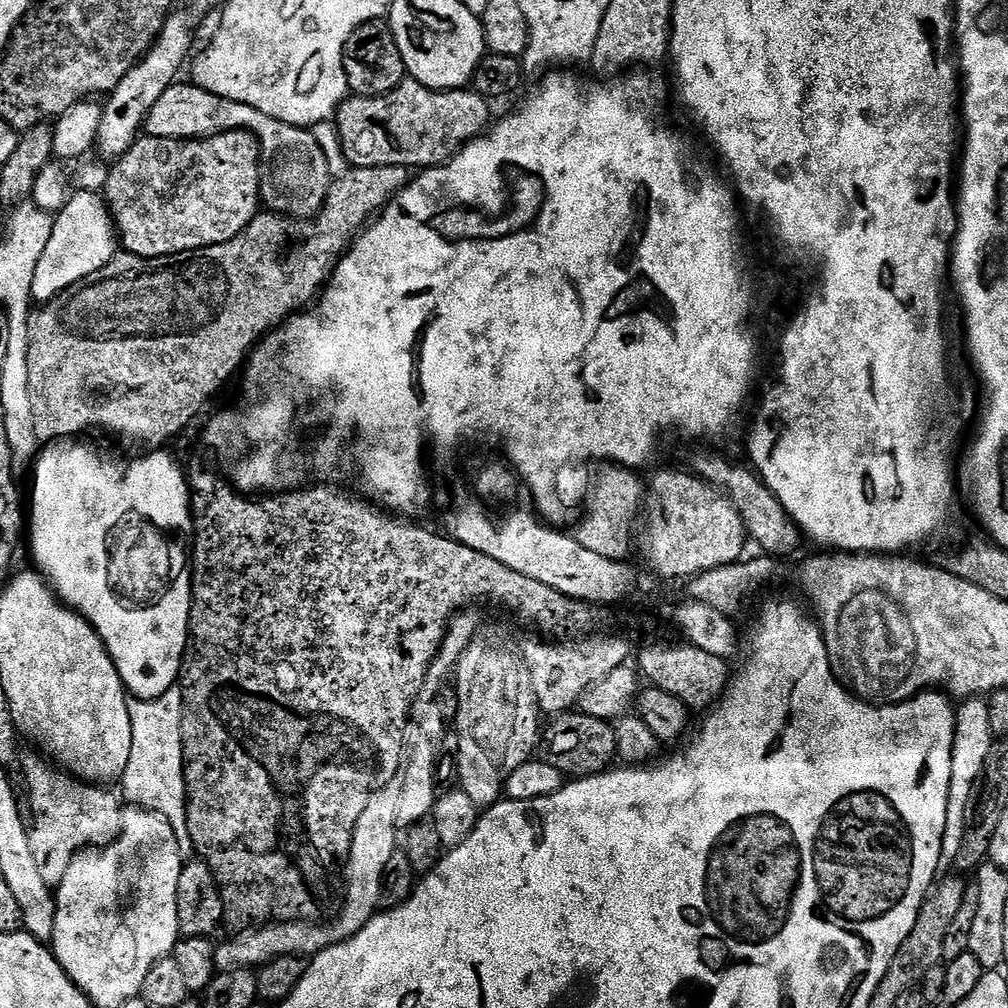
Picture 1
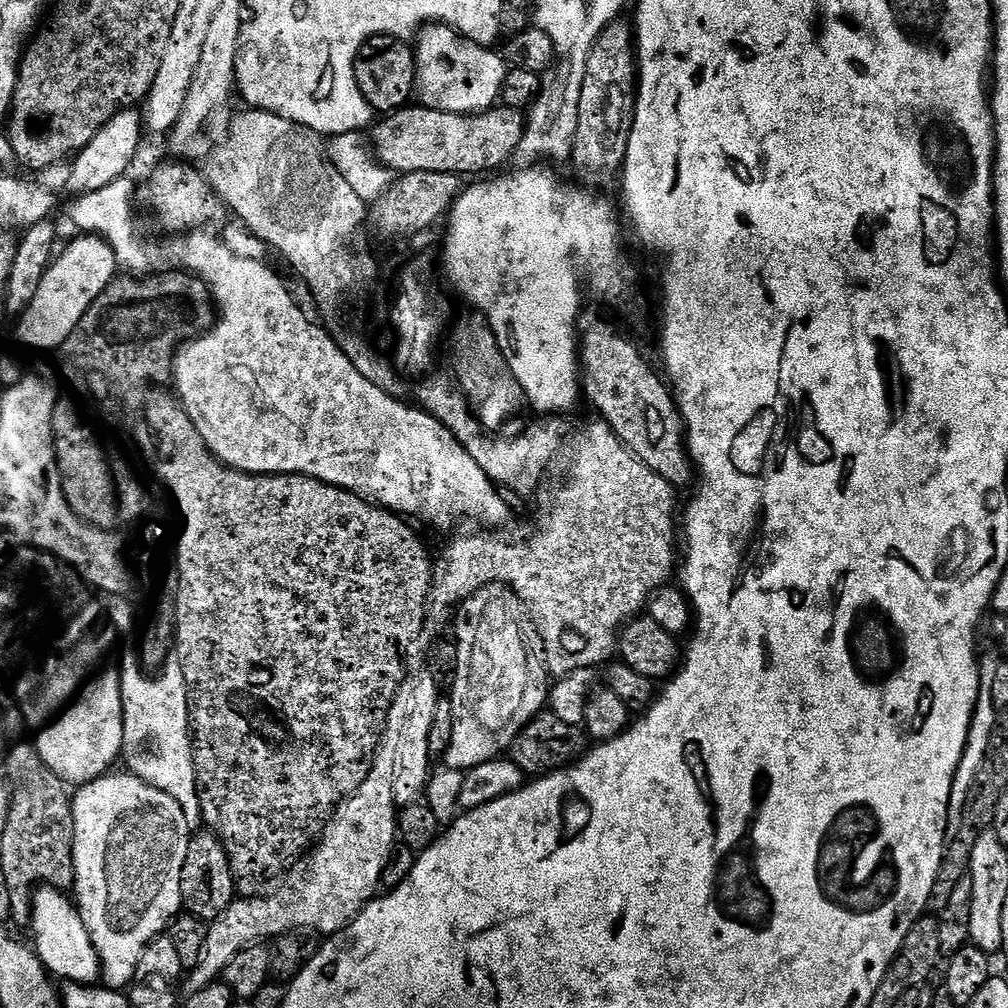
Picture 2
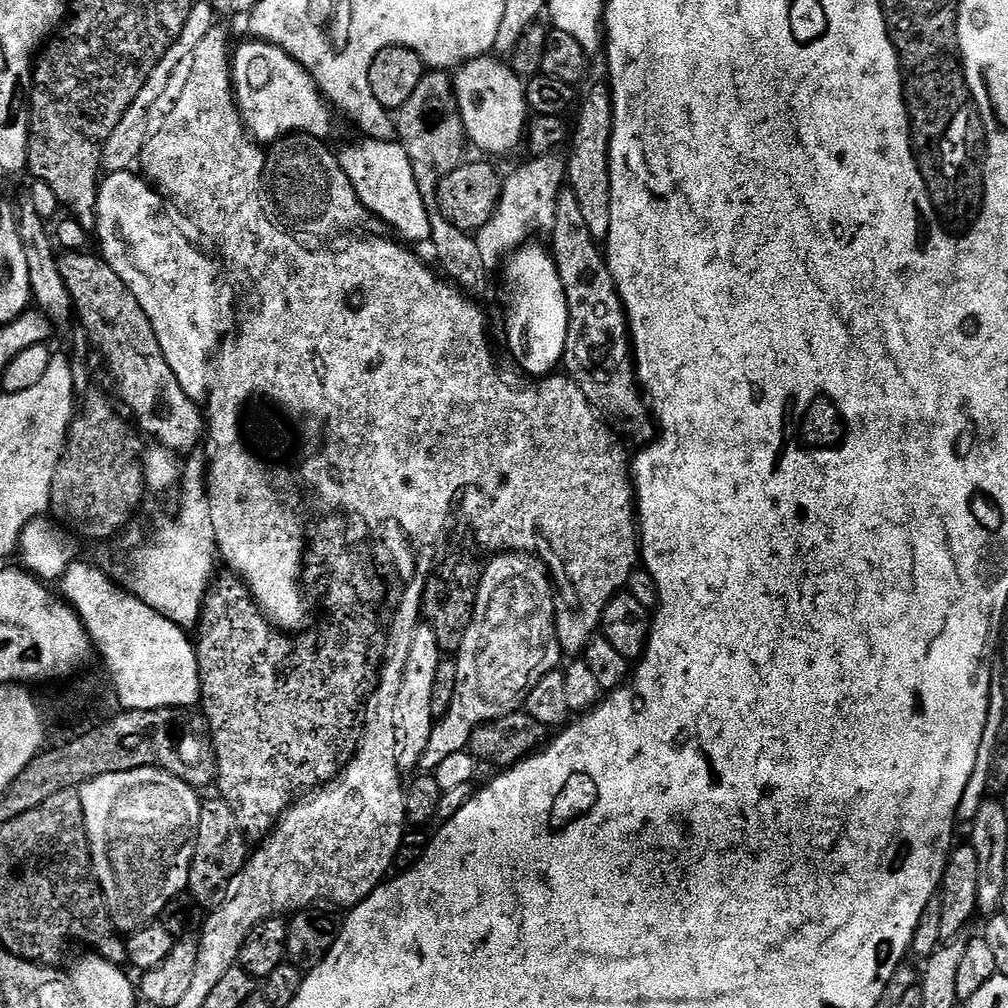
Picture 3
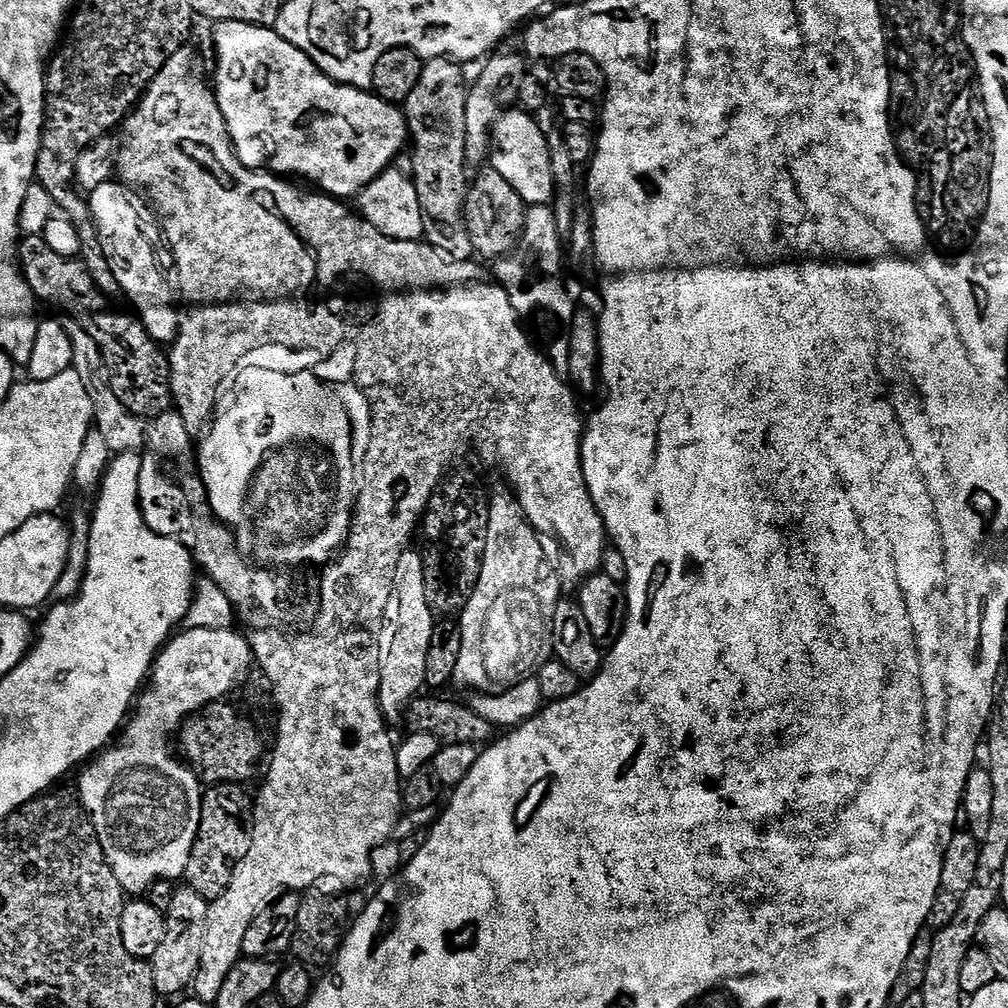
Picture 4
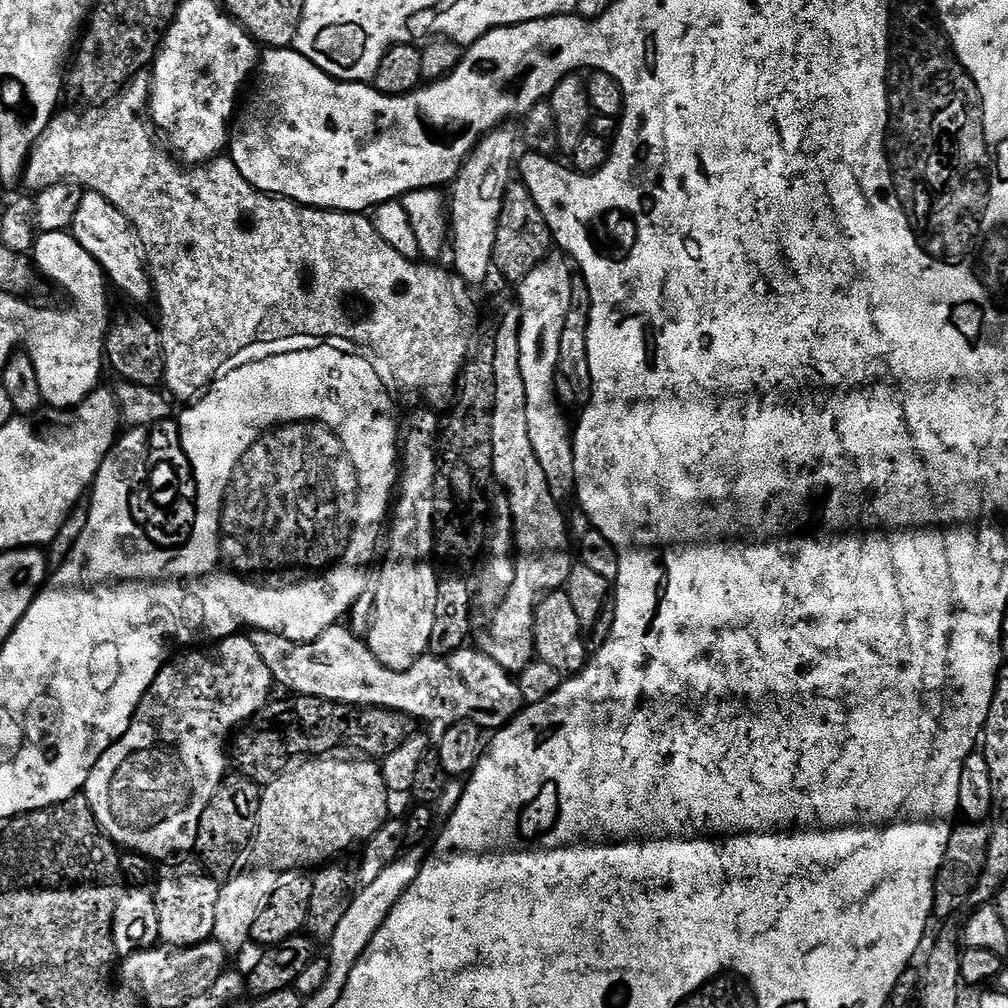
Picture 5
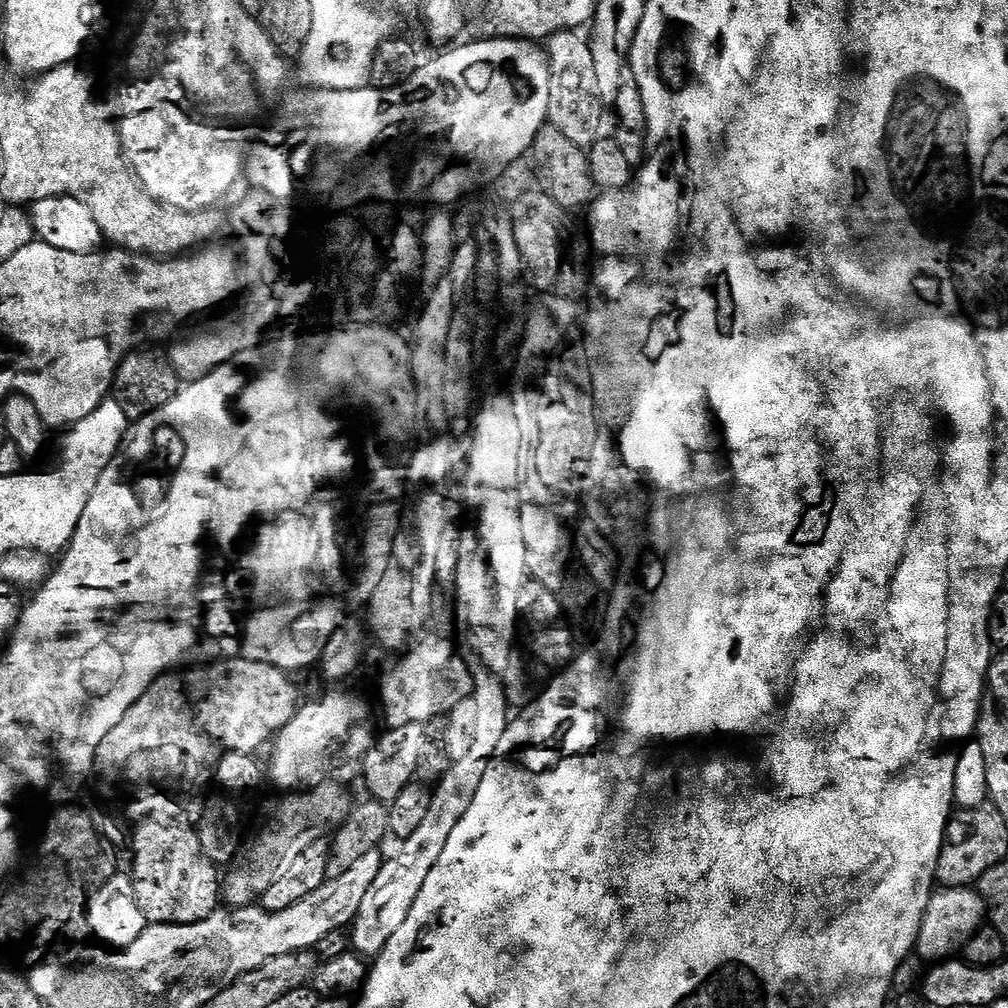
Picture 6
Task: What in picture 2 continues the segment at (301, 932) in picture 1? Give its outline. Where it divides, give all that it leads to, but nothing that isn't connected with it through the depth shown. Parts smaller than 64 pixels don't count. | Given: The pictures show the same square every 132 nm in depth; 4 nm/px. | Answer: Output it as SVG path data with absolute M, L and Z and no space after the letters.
M382 754L377 755L366 782L347 801L343 811L335 817L336 836L331 830L323 833L322 843L319 845L320 852L311 853L312 861L305 866L301 876L289 871L287 873L289 876L281 882L280 888L274 889L269 896L252 896L249 900L237 898L221 916L208 924L206 946L202 946L202 955L198 957L198 962L183 981L185 993L195 994L197 990L202 990L202 986L217 983L223 977L224 968L232 961L234 954L238 954L244 948L251 948L252 945L261 942L271 942L284 932L297 930L307 930L312 934L321 932L321 937L331 938L341 932L367 906L368 901L377 895L381 887L380 875L384 864L392 857L392 850L398 843L398 807L394 798L392 771L392 761L387 758L385 760Z

